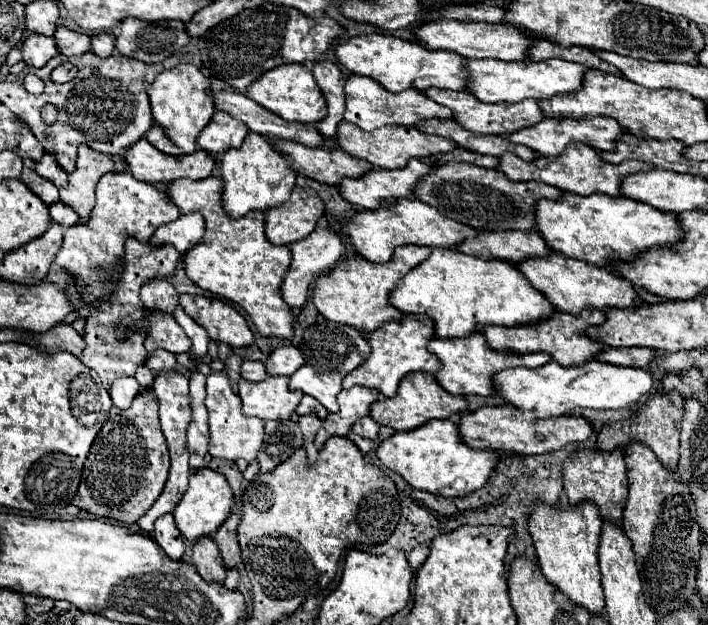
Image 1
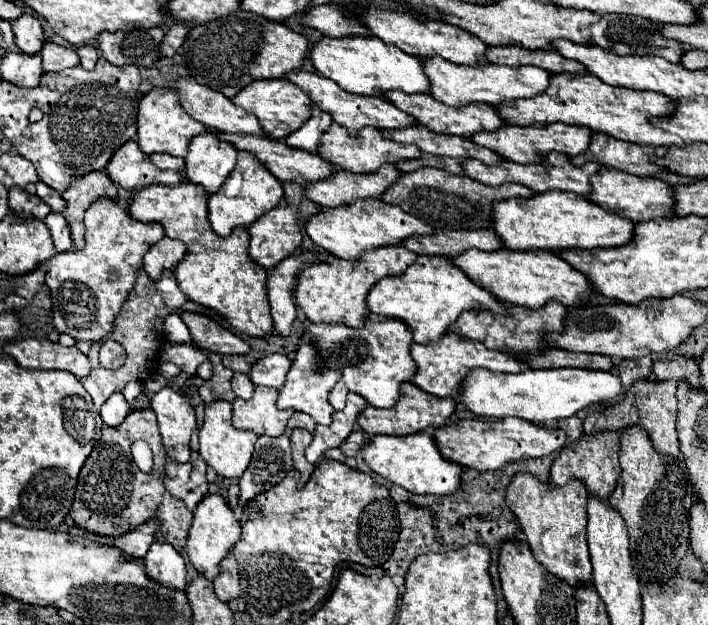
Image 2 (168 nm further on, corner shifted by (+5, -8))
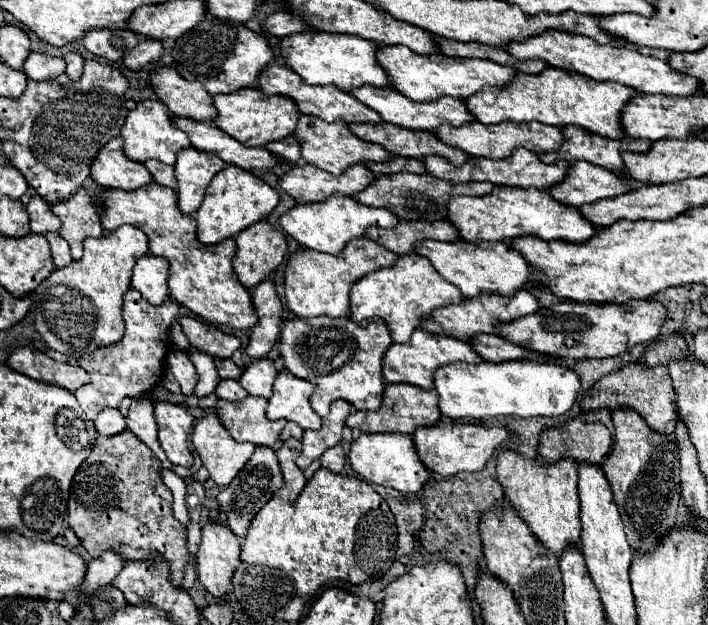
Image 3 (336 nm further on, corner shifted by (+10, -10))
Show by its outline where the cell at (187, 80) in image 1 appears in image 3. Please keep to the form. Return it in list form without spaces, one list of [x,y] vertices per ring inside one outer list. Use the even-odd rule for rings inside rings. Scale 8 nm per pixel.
[[[142,101],[138,103],[126,117],[124,125],[120,127],[120,137],[124,139],[124,155],[132,161],[144,163],[148,159],[156,159],[164,165],[176,163],[176,153],[184,147],[190,147],[190,139],[184,131],[172,125],[172,115],[160,101]]]

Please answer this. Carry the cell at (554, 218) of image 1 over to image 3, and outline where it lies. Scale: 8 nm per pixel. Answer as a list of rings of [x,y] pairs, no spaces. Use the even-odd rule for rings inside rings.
[[[496,187],[492,195],[484,197],[456,197],[448,203],[448,221],[456,227],[458,237],[470,243],[476,241],[508,241],[520,235],[536,235],[544,241],[568,239],[574,243],[588,241],[596,229],[586,221],[576,207],[562,205],[552,199],[544,189],[522,187]]]

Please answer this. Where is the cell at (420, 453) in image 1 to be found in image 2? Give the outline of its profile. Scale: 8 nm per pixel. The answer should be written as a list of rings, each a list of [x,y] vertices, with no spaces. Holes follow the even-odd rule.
[[[421,431],[407,437],[377,435],[369,445],[363,447],[363,459],[383,479],[419,495],[451,495],[461,489],[463,467],[441,457],[433,435]]]

